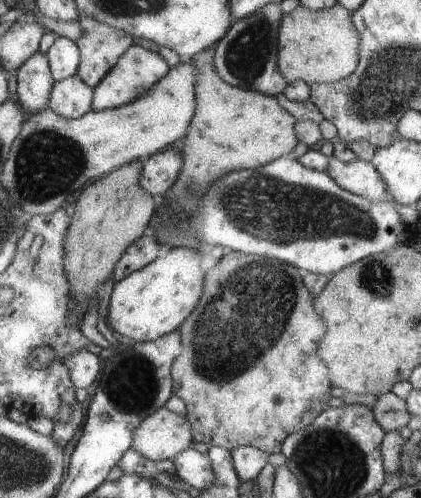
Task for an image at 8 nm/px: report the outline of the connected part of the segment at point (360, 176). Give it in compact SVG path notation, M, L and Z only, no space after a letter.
M331 156L330 167L327 172L344 189L367 199L373 204L384 202L396 204L388 182L382 177L382 174L372 162L357 159L356 161L346 163Z

